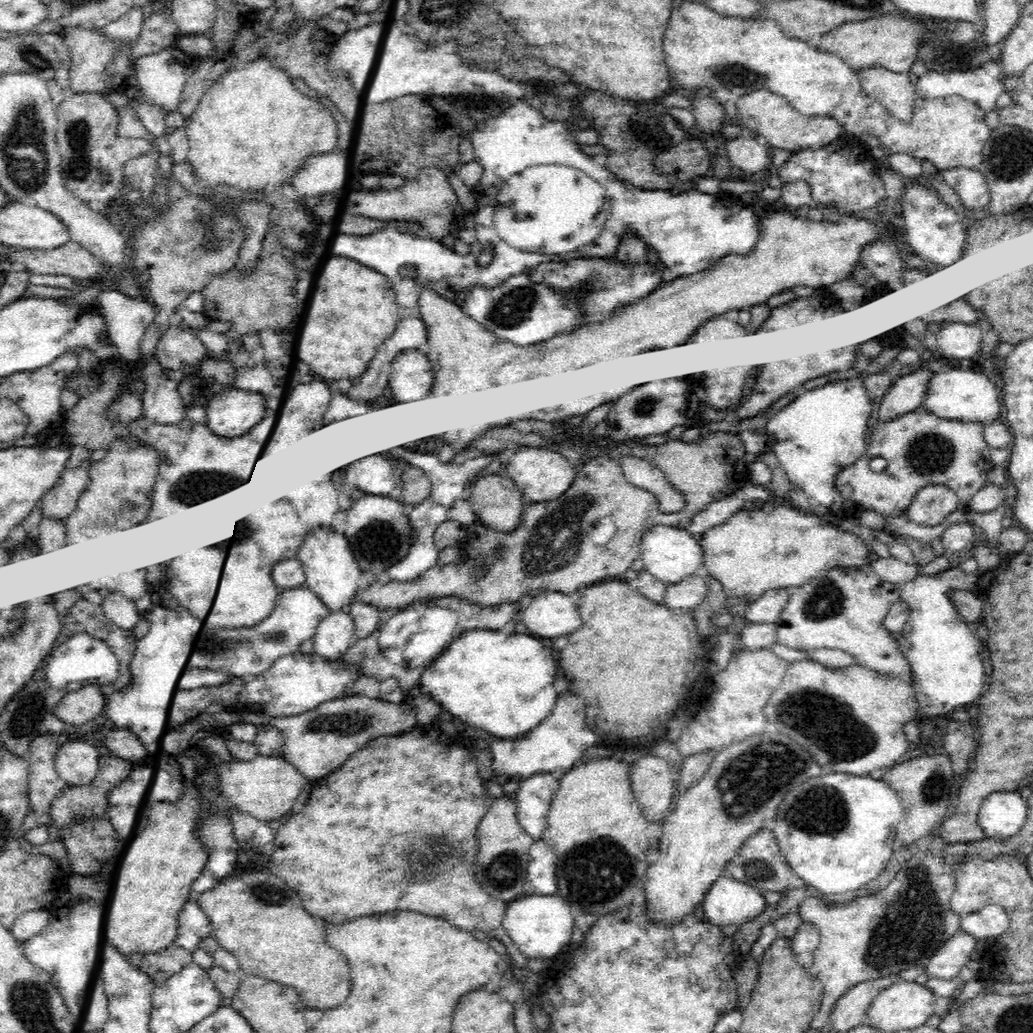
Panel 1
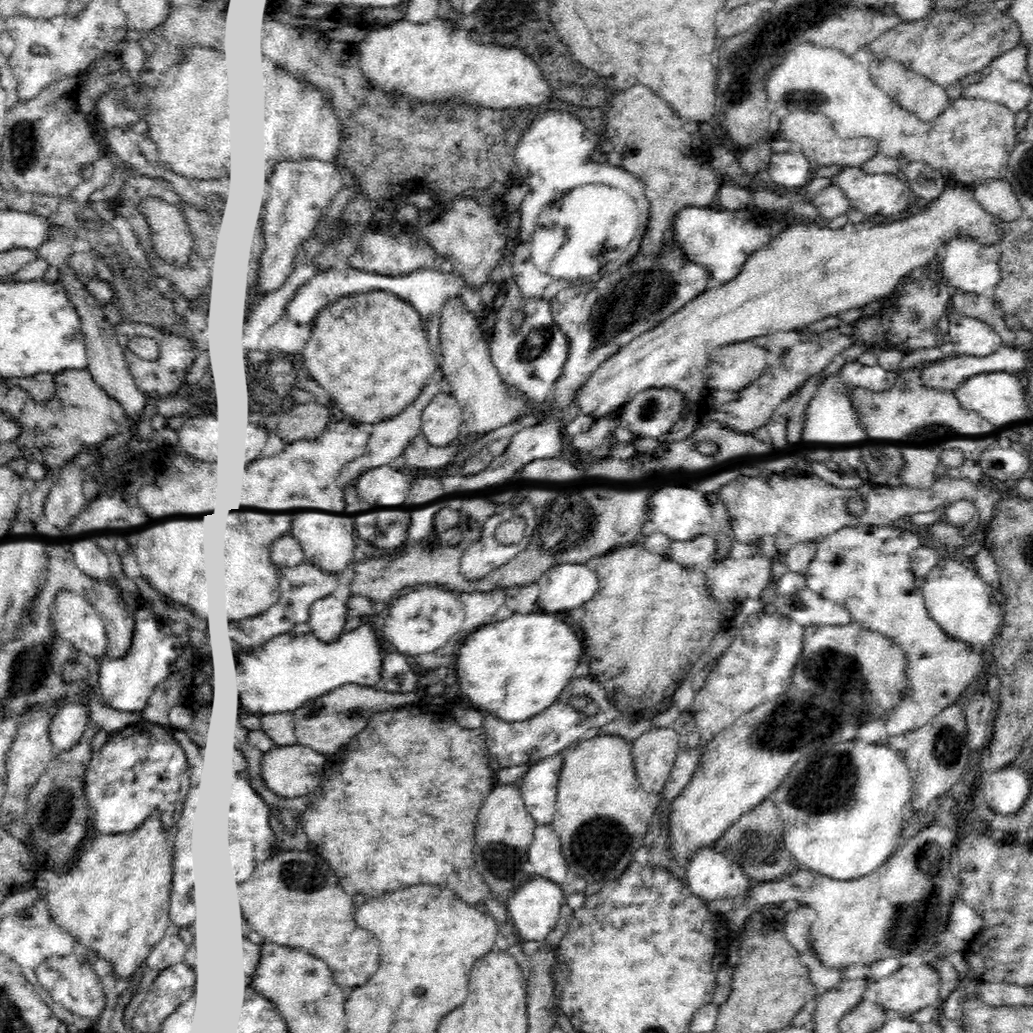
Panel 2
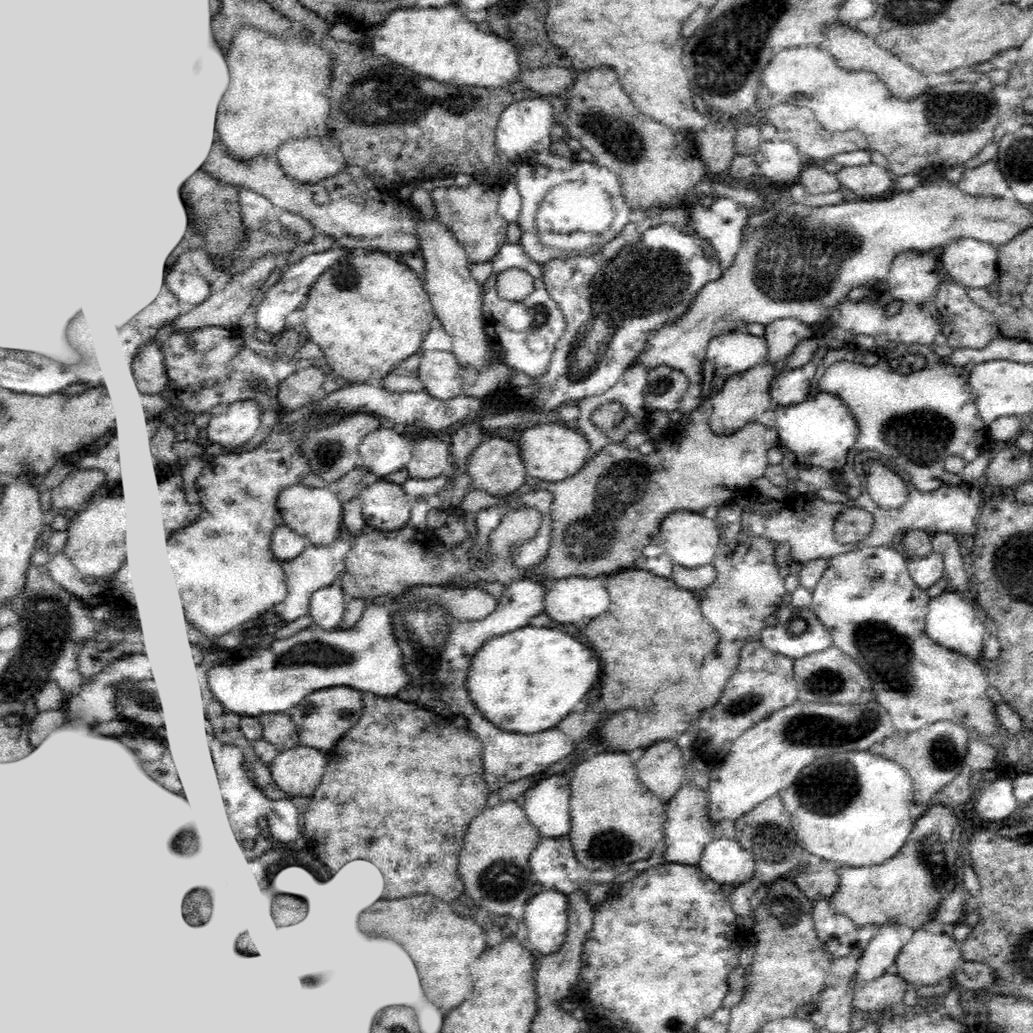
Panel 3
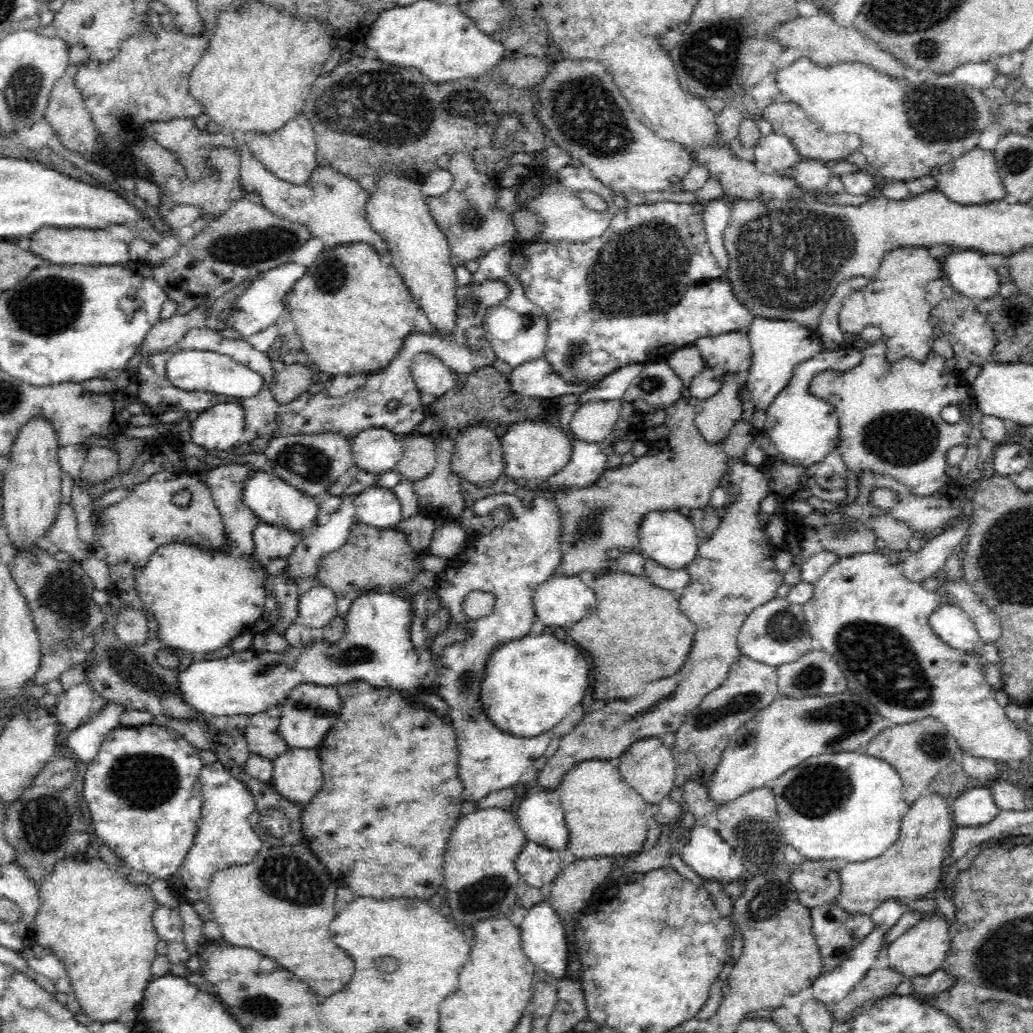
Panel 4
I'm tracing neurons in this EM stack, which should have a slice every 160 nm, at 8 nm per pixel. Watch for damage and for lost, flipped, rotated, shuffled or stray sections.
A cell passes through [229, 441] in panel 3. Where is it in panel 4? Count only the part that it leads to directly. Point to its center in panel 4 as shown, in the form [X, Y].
[221, 428]

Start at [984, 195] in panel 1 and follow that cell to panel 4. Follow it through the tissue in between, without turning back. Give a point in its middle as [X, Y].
[973, 179]

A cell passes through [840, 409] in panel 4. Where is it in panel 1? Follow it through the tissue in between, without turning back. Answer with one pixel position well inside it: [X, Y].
[921, 450]

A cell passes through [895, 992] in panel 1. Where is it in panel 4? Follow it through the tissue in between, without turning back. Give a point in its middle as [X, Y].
[922, 950]

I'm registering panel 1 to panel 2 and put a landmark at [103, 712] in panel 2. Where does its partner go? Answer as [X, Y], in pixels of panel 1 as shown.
[116, 737]

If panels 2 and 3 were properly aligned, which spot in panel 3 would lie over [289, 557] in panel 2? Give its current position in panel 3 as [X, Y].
[295, 554]

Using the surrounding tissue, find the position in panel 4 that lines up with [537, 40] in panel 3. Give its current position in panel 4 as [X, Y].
[523, 45]

